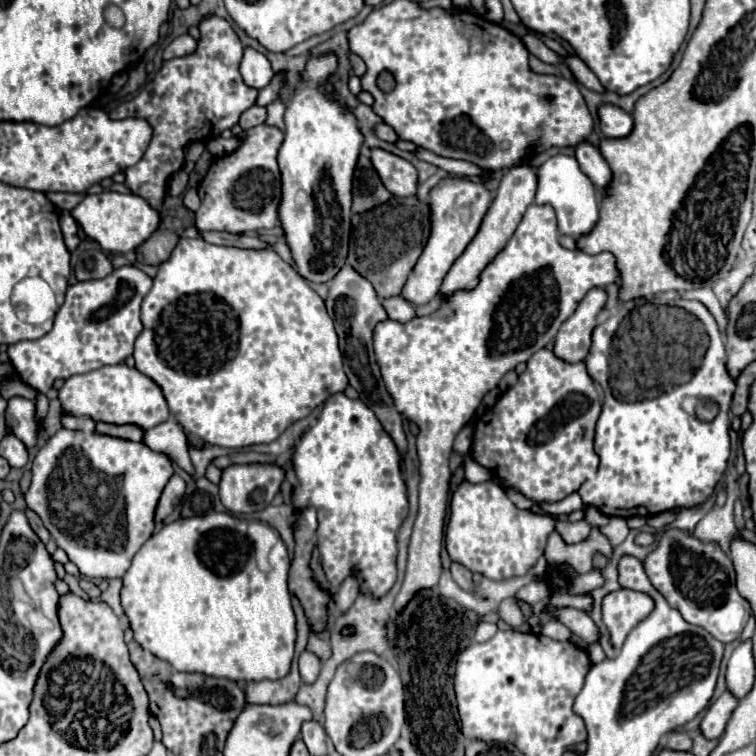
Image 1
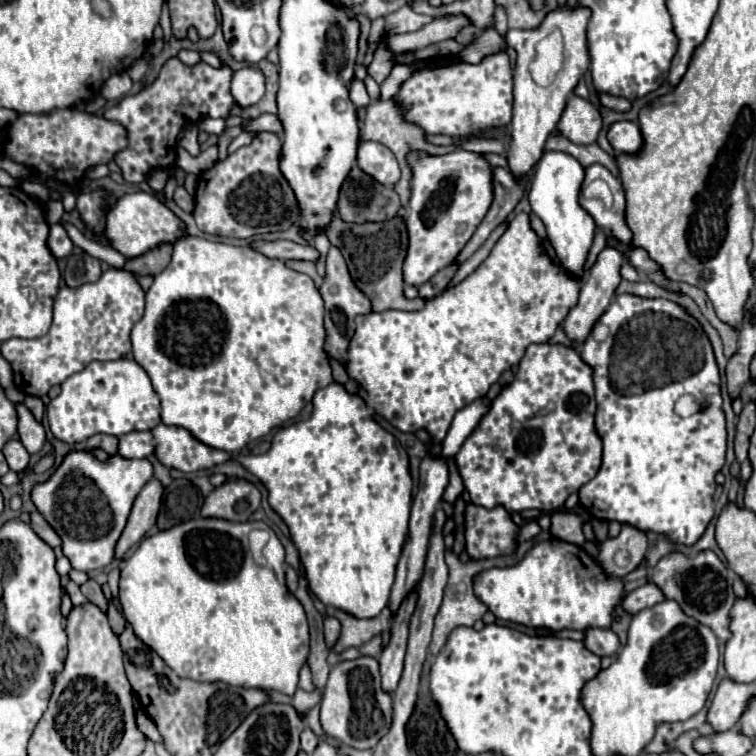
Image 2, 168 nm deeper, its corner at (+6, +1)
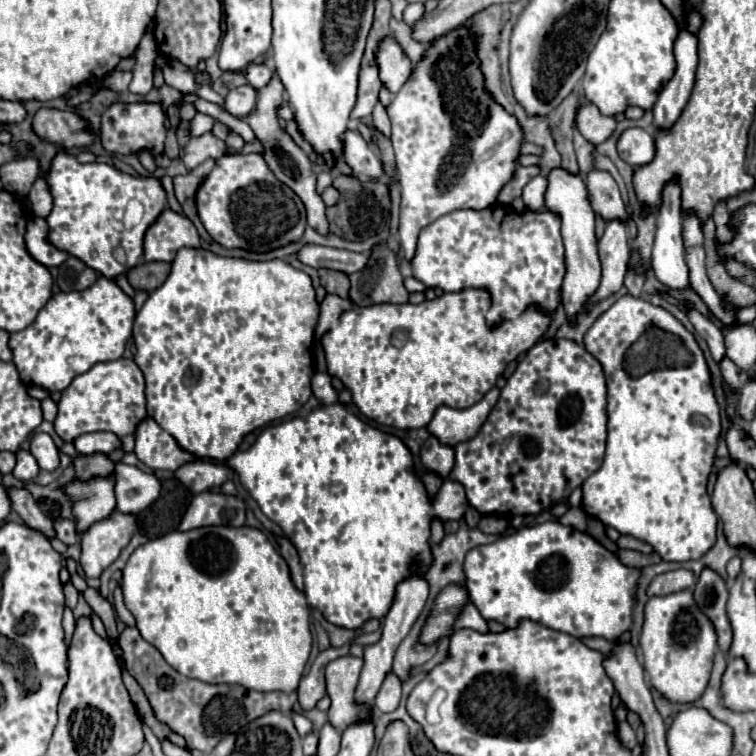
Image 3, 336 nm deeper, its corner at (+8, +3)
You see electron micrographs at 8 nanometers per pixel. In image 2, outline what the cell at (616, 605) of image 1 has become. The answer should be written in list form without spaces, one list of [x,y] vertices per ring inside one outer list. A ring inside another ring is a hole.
[[[647,583],[631,593],[627,593],[623,597],[623,609],[629,613],[629,615],[637,615],[639,611],[647,609],[647,607],[653,607],[657,603],[661,603],[665,597],[661,595],[661,591],[657,591],[657,587],[653,587],[653,583]]]

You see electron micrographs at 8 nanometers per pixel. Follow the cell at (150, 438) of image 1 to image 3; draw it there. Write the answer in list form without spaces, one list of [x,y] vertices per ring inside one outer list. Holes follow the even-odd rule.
[[[83,433],[77,439],[73,439],[73,445],[83,455],[93,455],[93,453],[107,455],[113,449],[121,447],[121,441],[119,437],[115,437],[115,433]]]

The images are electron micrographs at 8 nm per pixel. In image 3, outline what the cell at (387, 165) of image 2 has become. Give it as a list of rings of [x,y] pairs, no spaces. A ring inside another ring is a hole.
[[[357,131],[343,133],[343,159],[359,175],[369,175],[369,177],[385,175],[383,161],[375,155],[375,151]]]

